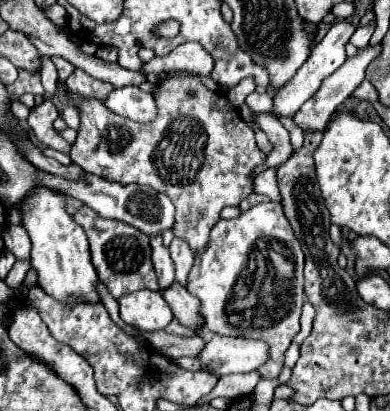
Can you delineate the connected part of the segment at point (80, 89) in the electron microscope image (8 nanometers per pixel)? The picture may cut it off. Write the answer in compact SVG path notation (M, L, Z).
M75 69L75 71L69 75L69 79L67 79L65 85L67 85L69 91L73 91L75 95L87 97L87 99L97 99L97 101L101 101L101 103L103 103L103 97L107 97L107 93L111 93L111 89L115 89L115 87L107 85L105 81L97 81L97 79L93 79L93 77L89 77L89 75L87 75L85 71L81 71L81 69Z

